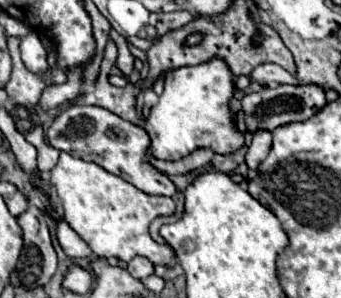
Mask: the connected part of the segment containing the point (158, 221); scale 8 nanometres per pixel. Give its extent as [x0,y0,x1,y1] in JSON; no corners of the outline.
[149,213,182,244]

